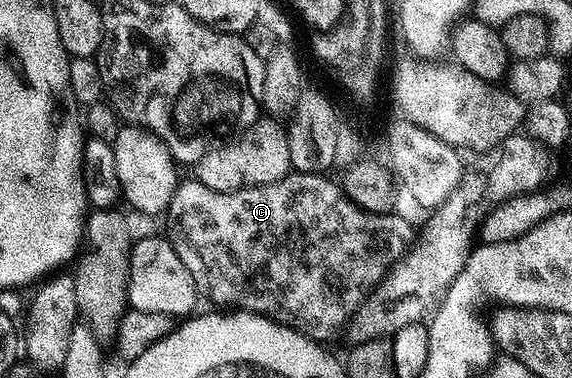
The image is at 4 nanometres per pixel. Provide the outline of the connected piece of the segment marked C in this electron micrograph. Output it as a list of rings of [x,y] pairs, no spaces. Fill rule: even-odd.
[[[290,172],[282,180],[271,182],[265,186],[247,186],[245,190],[215,190],[206,188],[206,184],[189,180],[181,181],[177,185],[174,196],[170,200],[166,211],[168,218],[168,231],[166,237],[178,252],[178,260],[186,264],[186,269],[190,271],[190,276],[194,276],[194,284],[201,295],[204,294],[213,302],[216,308],[231,308],[233,311],[246,310],[249,314],[263,314],[266,318],[271,318],[274,322],[280,322],[284,326],[289,326],[291,330],[296,330],[304,334],[307,338],[325,340],[332,333],[347,326],[349,318],[357,308],[364,303],[369,292],[379,284],[388,274],[389,268],[404,255],[414,238],[414,226],[407,222],[399,212],[390,214],[372,214],[368,210],[363,210],[360,206],[355,206],[343,189],[336,186],[324,174],[298,174]]]

